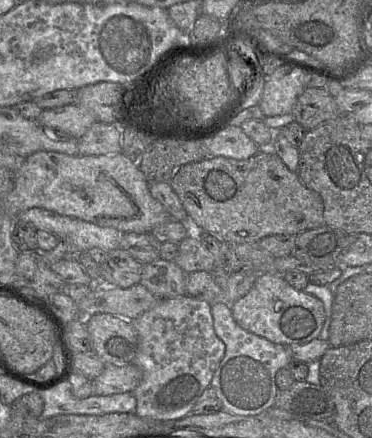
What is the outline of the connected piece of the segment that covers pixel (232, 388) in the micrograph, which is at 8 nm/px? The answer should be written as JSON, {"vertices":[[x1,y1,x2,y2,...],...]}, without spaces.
{"vertices":[[224,300,211,303,211,313,215,333,225,344,224,357,210,384,222,401,222,409,234,415,251,416,273,407,277,394,275,375,290,362,289,348,242,329]]}

